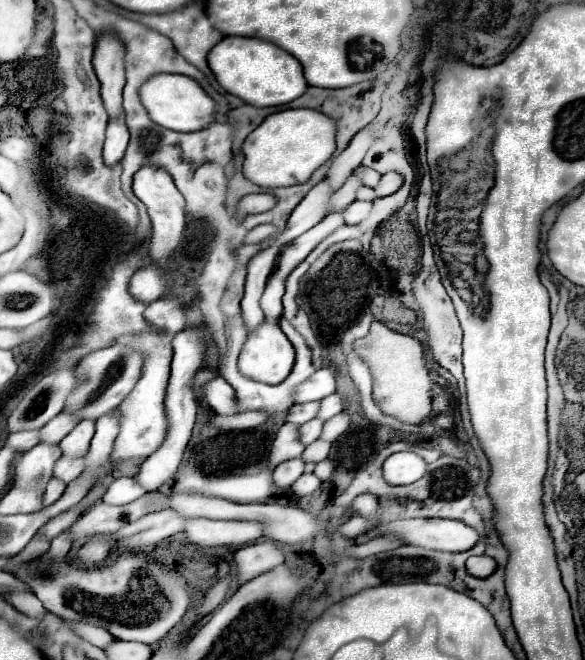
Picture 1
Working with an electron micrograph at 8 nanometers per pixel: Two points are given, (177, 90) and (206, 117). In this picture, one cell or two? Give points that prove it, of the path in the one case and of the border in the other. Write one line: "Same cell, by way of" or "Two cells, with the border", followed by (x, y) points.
Same cell, by way of (188, 102)

